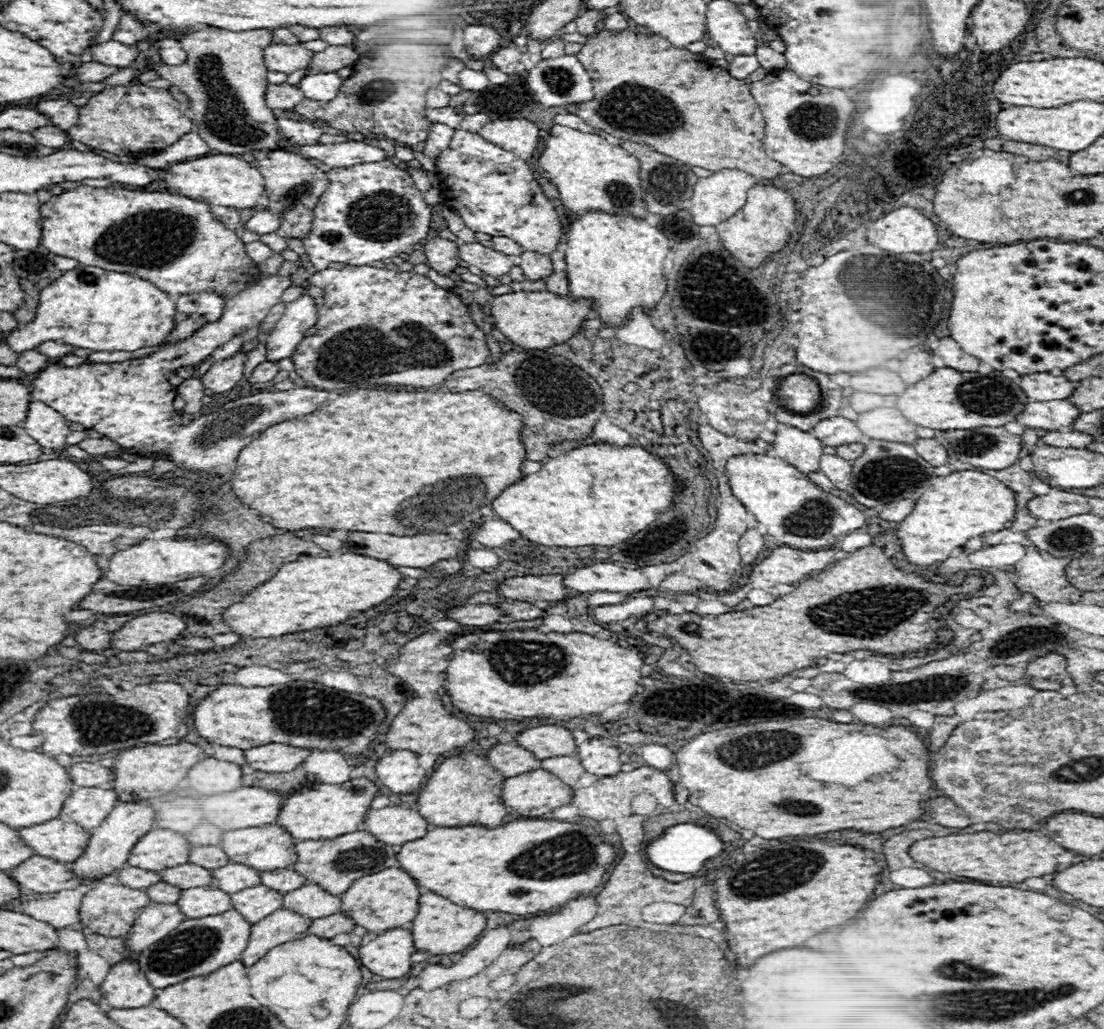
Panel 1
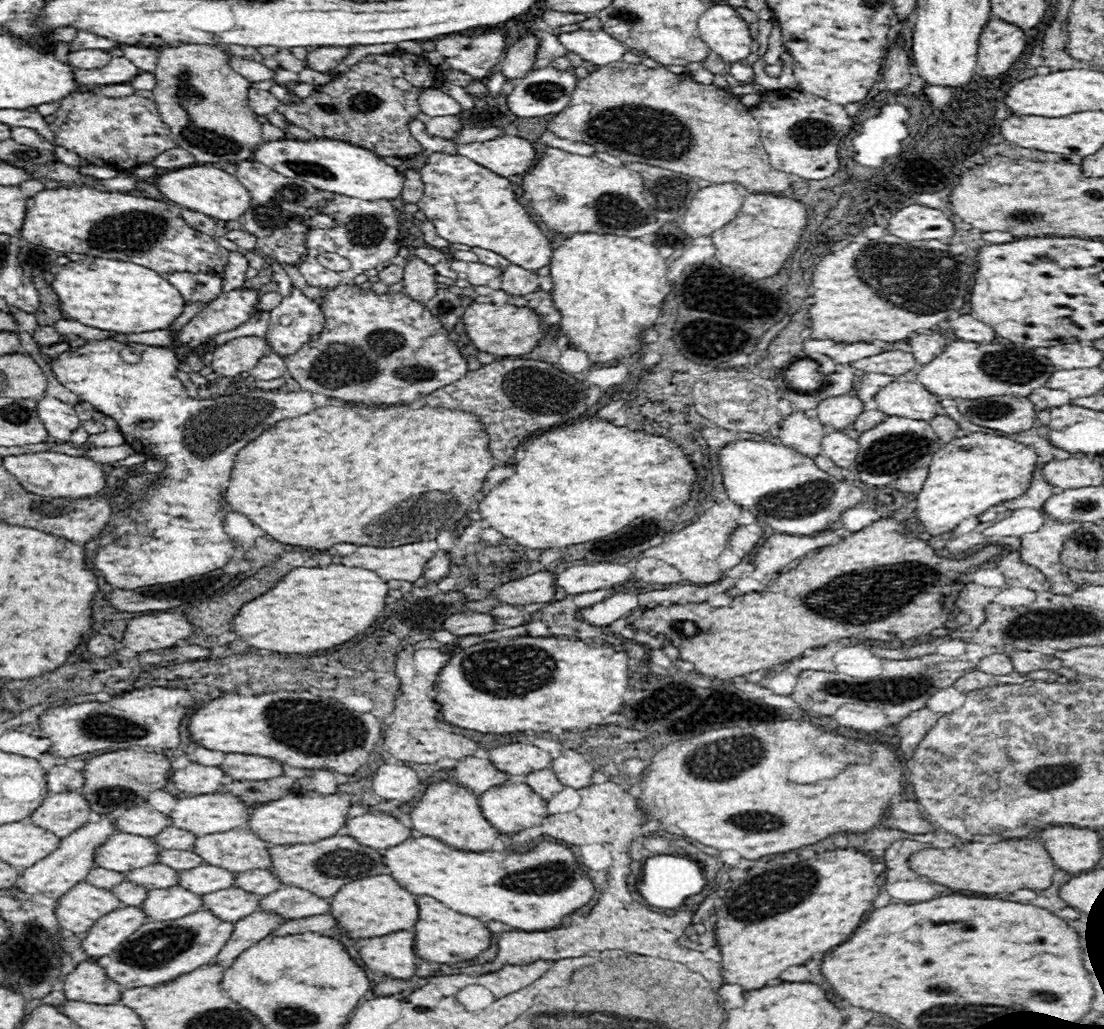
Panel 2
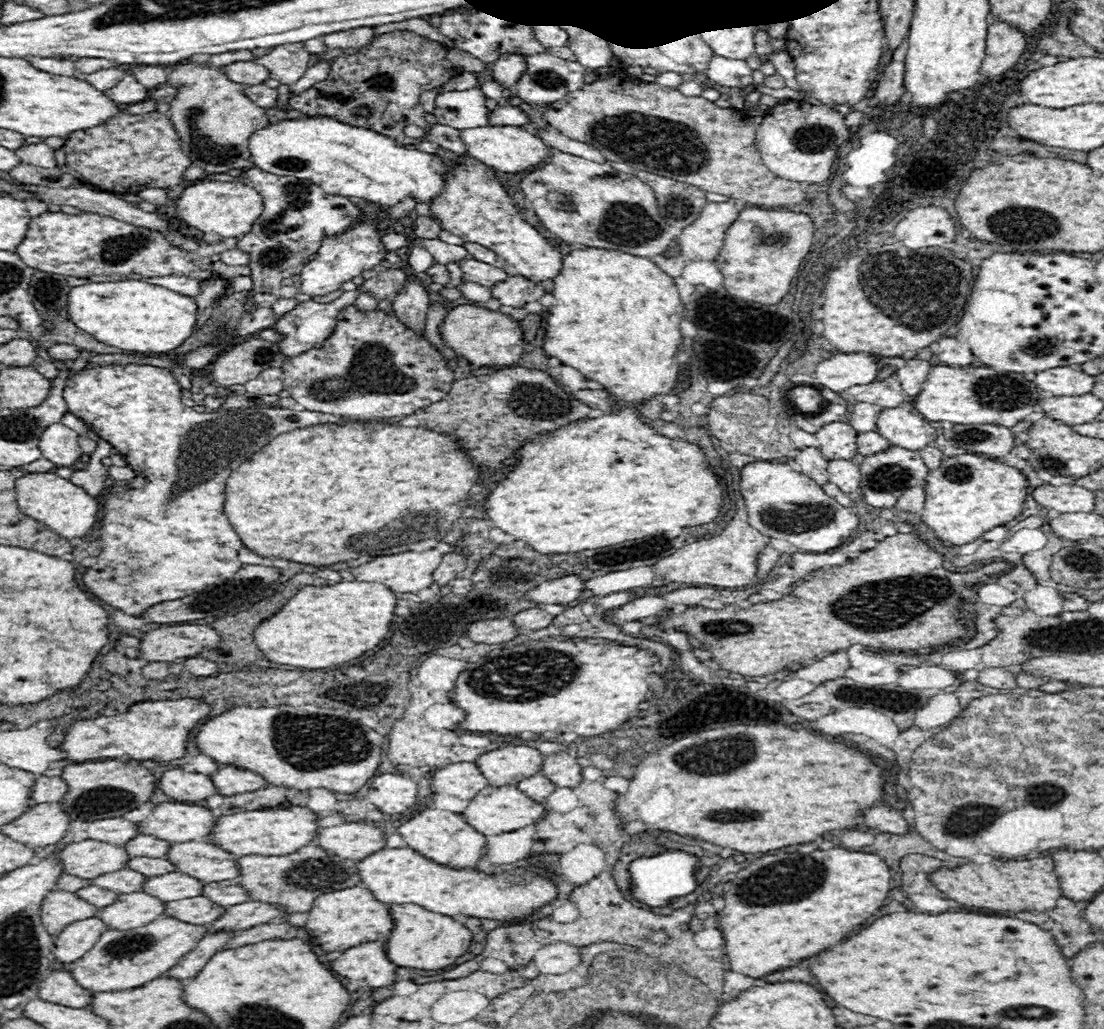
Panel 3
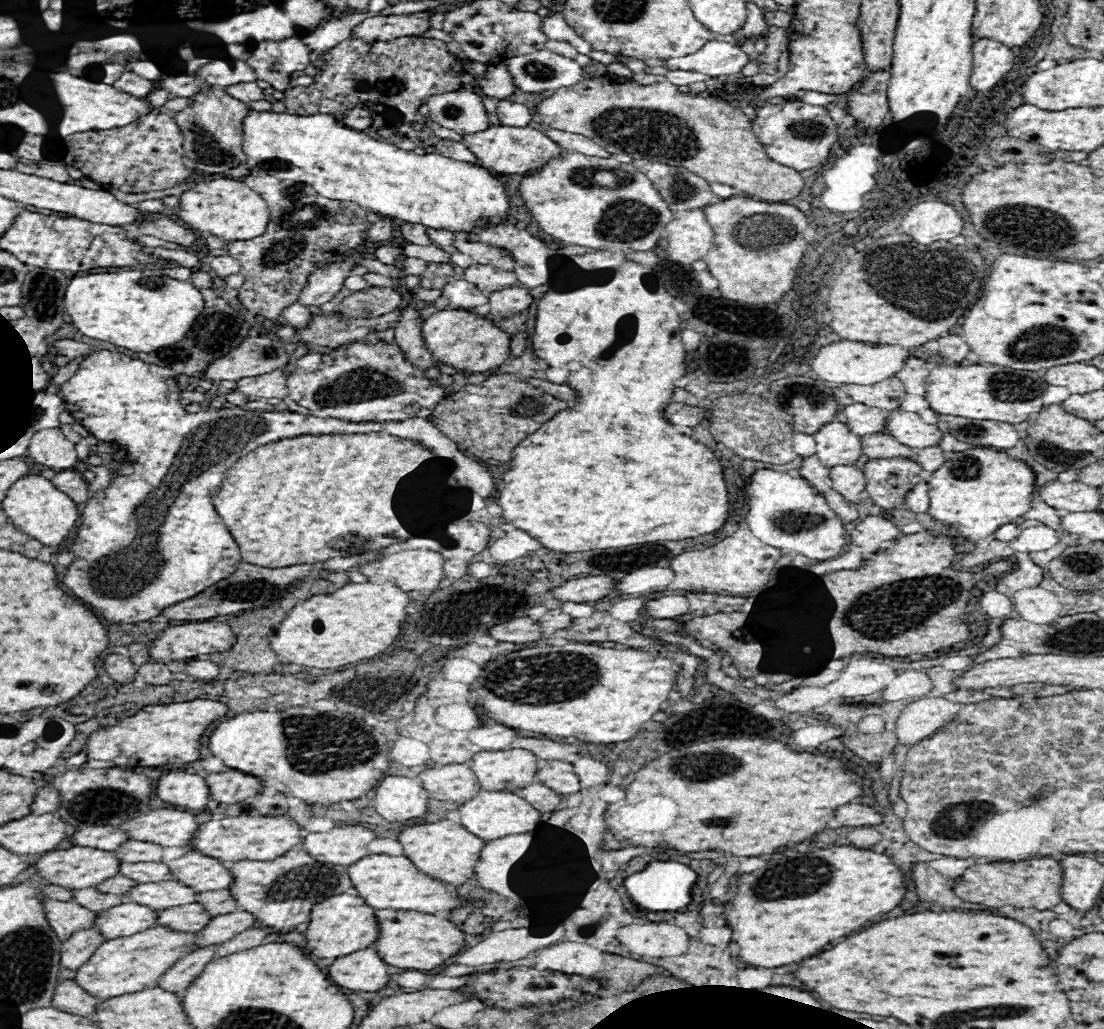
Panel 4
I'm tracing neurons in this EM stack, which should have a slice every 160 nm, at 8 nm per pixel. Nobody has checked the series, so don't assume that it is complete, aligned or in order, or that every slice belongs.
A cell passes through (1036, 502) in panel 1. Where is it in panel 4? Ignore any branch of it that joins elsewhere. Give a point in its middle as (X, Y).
(1076, 496)

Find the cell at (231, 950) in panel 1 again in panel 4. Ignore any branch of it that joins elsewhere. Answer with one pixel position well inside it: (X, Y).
(123, 966)

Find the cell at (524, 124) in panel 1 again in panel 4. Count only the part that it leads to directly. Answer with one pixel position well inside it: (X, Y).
(508, 150)

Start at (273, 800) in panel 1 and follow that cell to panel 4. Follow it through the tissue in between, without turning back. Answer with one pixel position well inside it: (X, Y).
(172, 828)

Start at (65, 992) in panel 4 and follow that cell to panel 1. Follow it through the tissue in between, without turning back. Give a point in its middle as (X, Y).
(126, 987)

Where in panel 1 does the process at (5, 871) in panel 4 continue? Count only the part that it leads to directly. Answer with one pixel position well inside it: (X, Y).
(63, 840)

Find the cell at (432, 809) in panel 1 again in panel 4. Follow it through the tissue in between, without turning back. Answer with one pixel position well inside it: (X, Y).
(447, 850)

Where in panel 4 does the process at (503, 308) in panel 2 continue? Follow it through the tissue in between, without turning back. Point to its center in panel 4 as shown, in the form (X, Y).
(467, 342)

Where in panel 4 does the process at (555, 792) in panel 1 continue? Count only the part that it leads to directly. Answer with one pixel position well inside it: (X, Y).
(491, 815)

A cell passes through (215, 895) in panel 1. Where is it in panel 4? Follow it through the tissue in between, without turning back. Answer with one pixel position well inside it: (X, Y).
(125, 920)

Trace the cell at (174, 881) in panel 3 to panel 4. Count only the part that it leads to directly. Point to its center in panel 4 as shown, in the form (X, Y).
(172, 893)

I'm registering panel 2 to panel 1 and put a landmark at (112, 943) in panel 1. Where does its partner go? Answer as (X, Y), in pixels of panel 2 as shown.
(89, 936)

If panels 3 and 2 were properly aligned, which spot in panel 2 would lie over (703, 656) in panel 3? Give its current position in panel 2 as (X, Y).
(690, 660)

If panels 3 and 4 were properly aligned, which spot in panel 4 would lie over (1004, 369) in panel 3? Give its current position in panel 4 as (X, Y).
(1010, 362)

